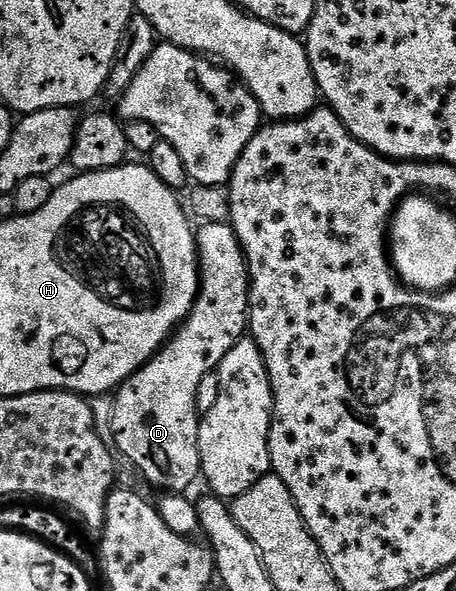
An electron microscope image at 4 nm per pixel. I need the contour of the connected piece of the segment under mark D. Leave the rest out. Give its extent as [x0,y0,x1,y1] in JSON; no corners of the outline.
[112,222,248,493]

